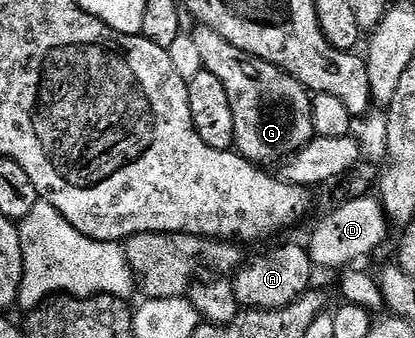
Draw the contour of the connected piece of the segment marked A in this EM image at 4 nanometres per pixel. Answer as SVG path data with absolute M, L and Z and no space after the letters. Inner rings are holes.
M279 246L276 250L267 250L259 254L255 259L244 261L243 265L233 275L233 285L236 300L240 307L248 310L280 310L289 304L293 304L302 294L312 289L311 270L313 263L304 247L300 246Z

